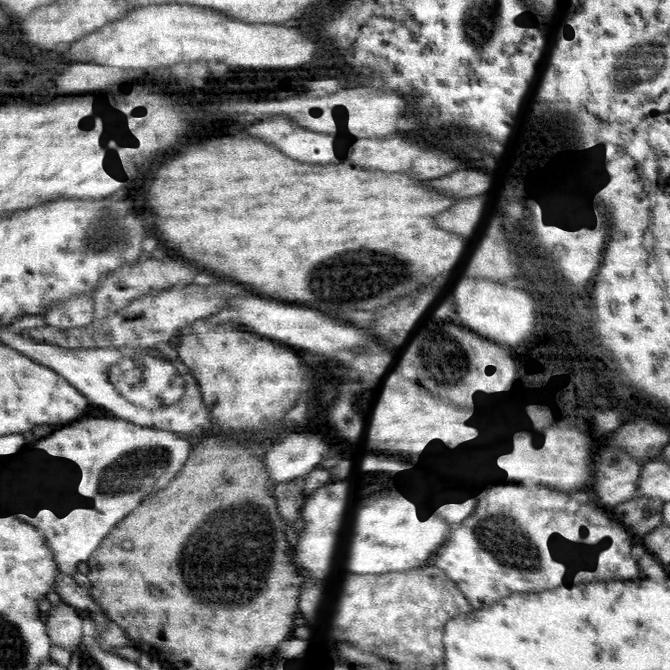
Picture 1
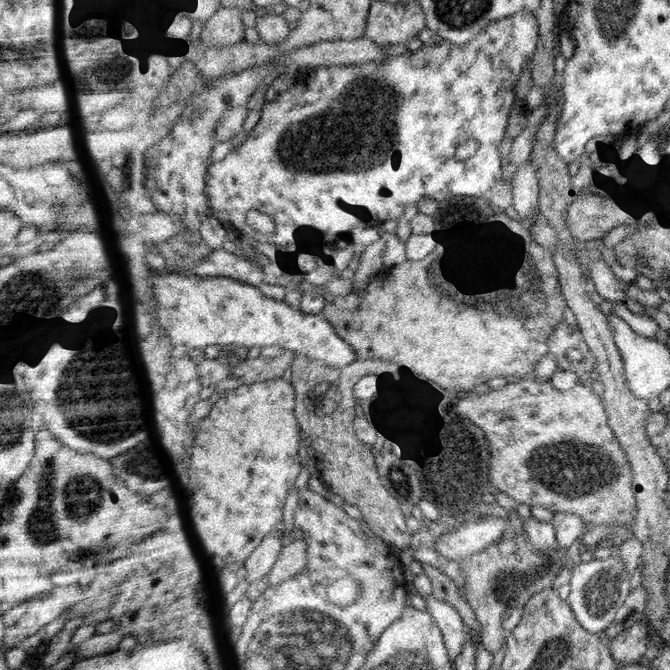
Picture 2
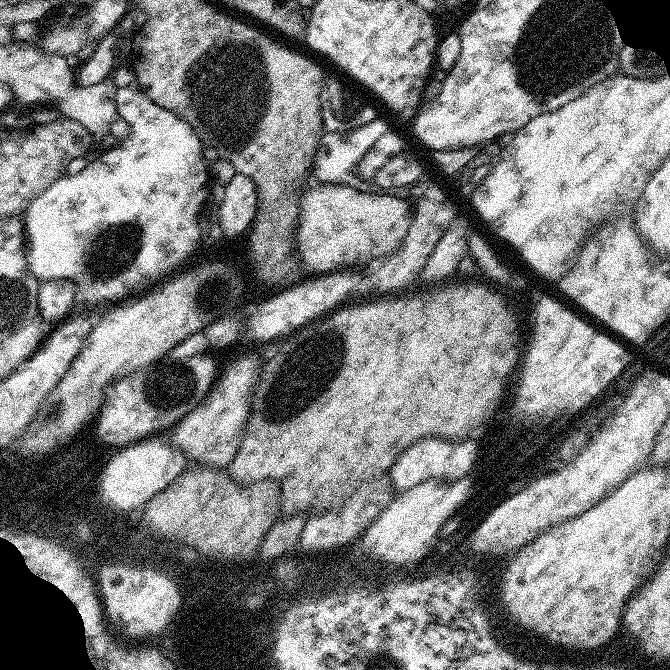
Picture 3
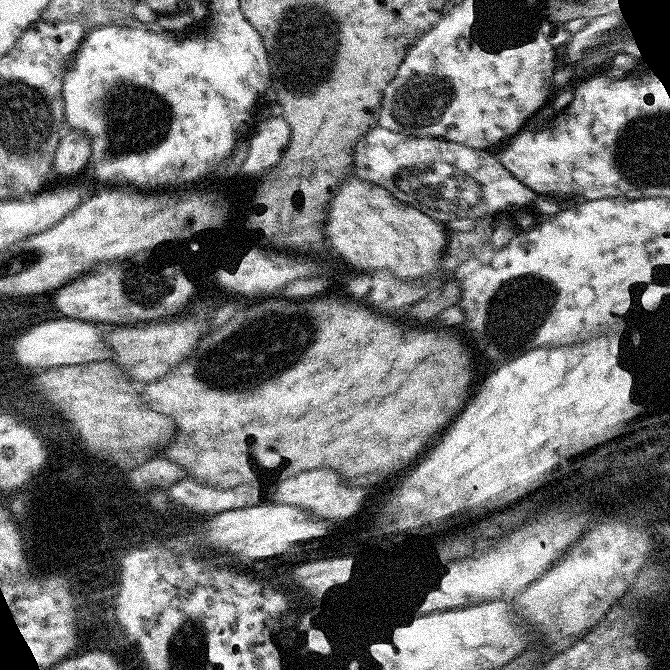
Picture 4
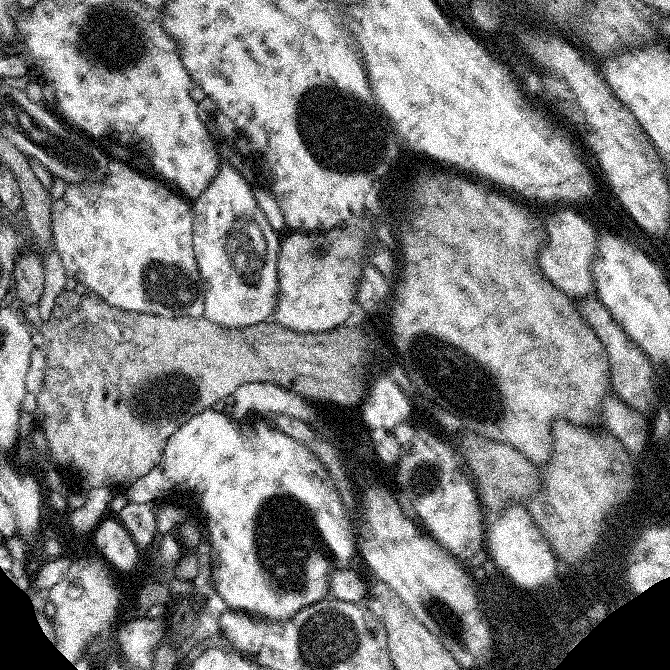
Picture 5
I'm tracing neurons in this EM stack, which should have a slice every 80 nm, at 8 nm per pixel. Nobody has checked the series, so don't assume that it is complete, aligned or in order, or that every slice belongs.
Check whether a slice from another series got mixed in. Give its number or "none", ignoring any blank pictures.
2

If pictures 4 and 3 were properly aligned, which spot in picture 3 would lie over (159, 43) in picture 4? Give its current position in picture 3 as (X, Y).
(93, 178)

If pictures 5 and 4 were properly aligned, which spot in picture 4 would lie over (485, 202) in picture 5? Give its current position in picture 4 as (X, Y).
(402, 443)

